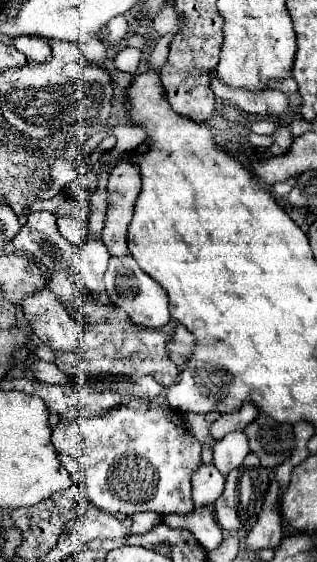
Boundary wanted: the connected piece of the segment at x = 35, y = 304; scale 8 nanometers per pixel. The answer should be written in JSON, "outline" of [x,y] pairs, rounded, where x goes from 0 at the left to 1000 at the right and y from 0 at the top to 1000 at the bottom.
{"outline":[[[155,512],[110,520],[66,541],[104,594],[142,616],[155,616],[167,626],[230,626],[249,619],[262,584],[218,562]]]}

